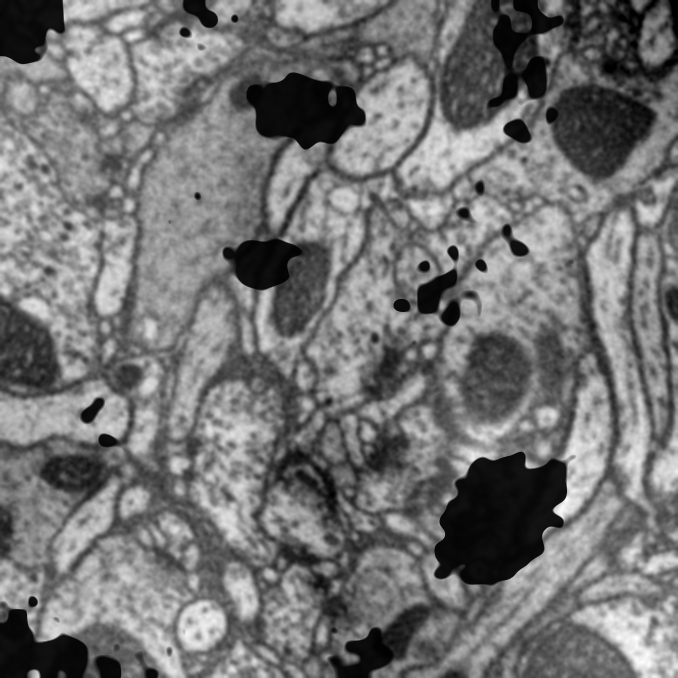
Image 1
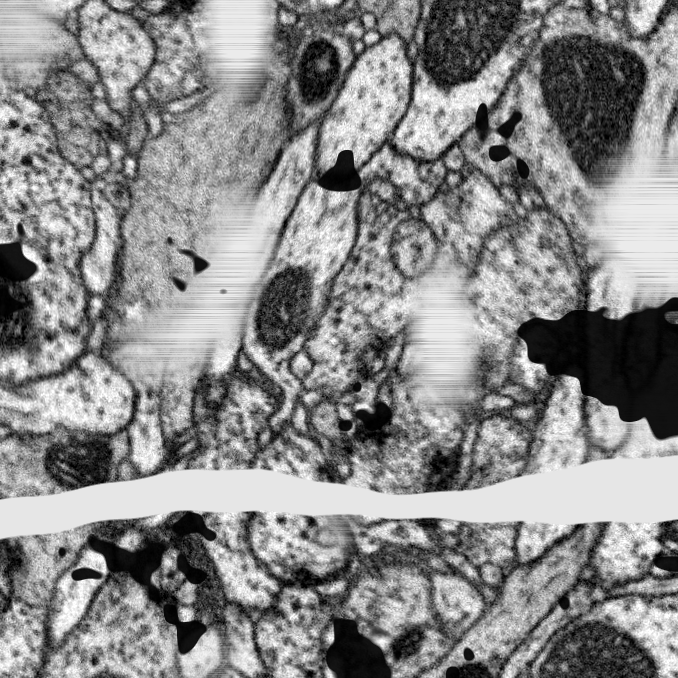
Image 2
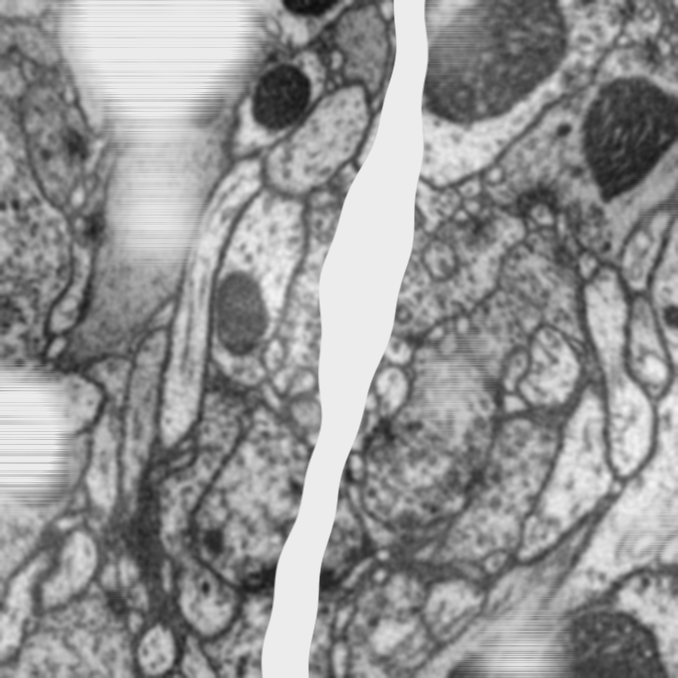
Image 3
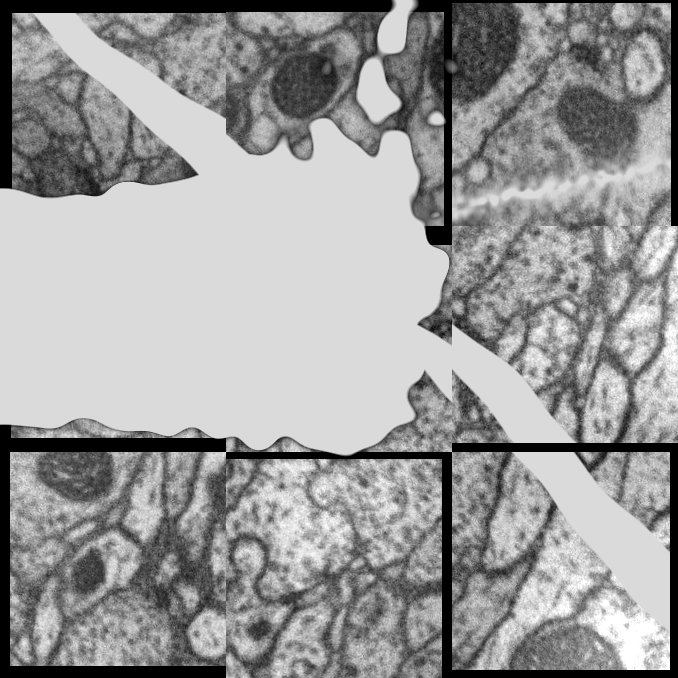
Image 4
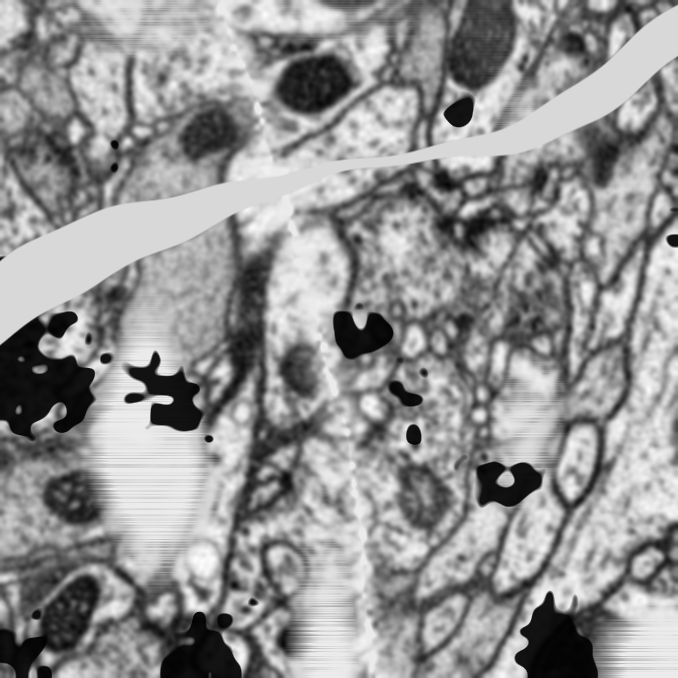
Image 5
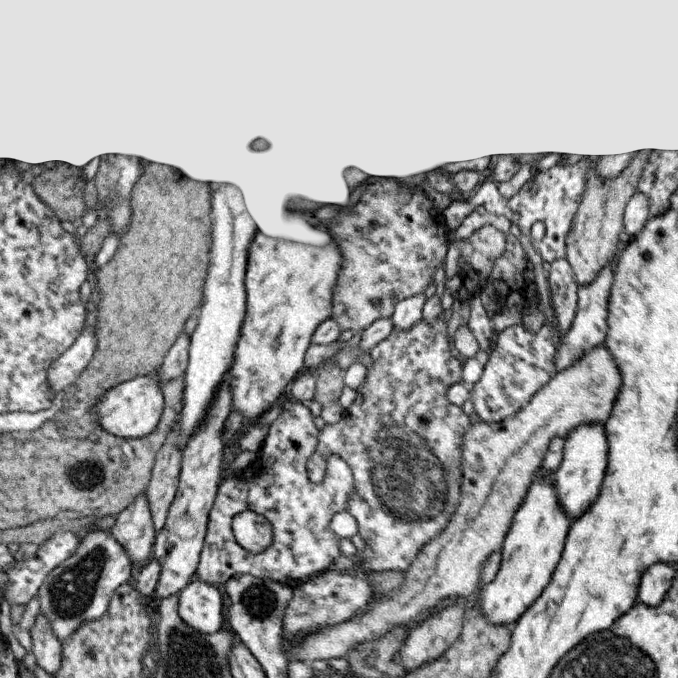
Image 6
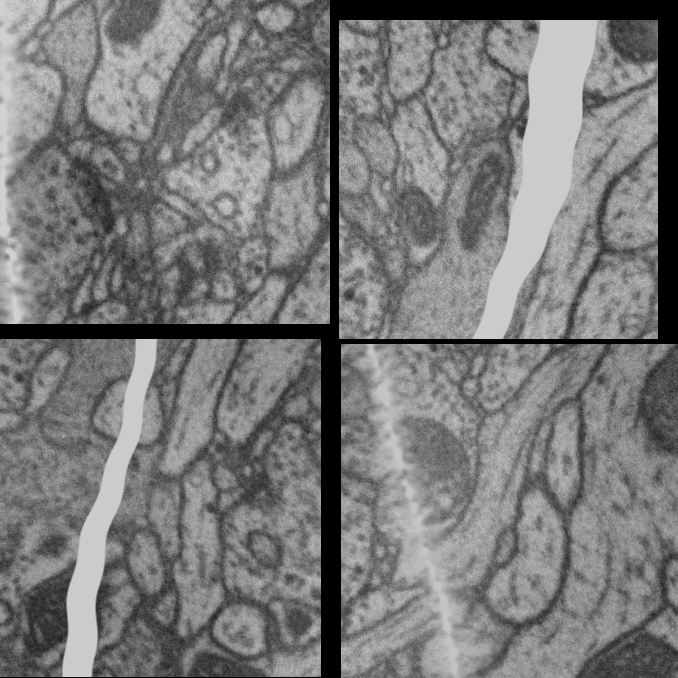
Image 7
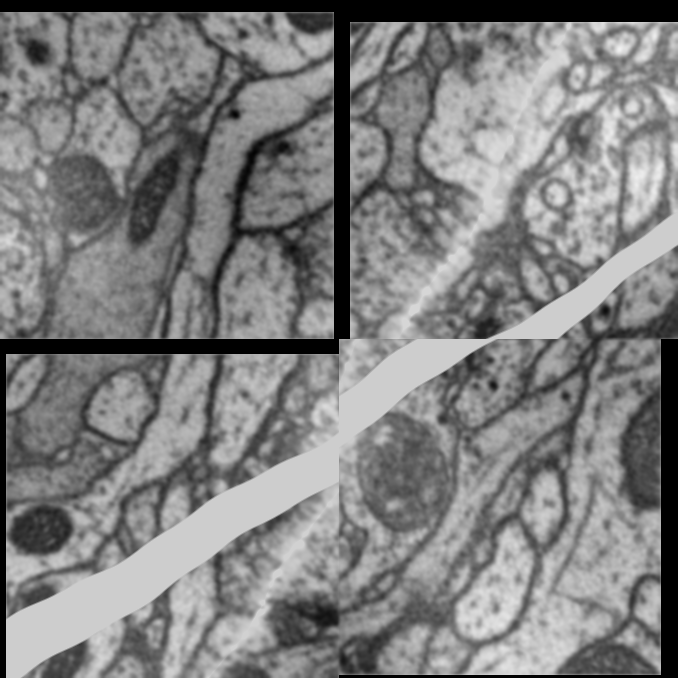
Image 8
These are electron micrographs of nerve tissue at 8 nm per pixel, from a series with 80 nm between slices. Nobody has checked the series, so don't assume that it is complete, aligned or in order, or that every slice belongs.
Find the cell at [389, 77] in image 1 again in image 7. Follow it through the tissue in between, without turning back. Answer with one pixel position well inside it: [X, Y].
[650, 202]

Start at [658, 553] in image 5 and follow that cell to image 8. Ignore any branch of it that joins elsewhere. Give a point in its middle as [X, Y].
[648, 604]

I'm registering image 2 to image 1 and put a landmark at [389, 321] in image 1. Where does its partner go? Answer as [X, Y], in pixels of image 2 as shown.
[387, 307]

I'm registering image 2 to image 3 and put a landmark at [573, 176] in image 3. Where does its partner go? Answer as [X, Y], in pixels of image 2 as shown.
[552, 149]

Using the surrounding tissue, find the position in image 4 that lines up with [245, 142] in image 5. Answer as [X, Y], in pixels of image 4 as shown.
[243, 129]

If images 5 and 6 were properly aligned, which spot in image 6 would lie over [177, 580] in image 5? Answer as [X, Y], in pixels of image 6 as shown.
[166, 543]

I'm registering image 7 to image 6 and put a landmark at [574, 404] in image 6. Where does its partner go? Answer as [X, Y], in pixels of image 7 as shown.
[565, 374]

